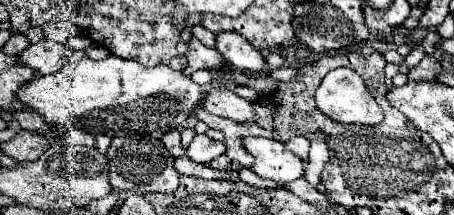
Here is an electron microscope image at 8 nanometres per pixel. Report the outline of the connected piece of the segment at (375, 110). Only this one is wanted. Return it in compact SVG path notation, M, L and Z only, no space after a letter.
M338 67L334 71L330 71L320 87L316 89L316 105L318 109L338 121L338 123L354 123L354 125L378 125L382 119L384 119L384 113L380 109L380 105L374 101L374 97L370 95L370 91L366 89L362 77L352 71L352 69L346 69L346 67Z

